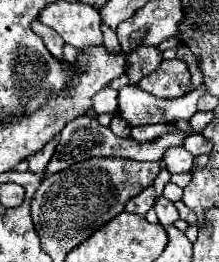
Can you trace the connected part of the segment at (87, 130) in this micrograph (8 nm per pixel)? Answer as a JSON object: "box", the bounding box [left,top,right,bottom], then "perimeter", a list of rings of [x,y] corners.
{"box":[46,117,186,175],"perimeter":[[[78,117],[74,121],[70,121],[62,133],[60,133],[60,143],[50,159],[50,163],[46,165],[46,175],[52,175],[52,173],[58,173],[58,171],[64,171],[66,167],[74,165],[74,163],[80,163],[84,159],[90,159],[90,157],[124,157],[124,159],[134,159],[134,161],[160,161],[164,151],[170,149],[170,147],[178,147],[182,145],[186,133],[168,133],[168,135],[162,135],[154,141],[148,141],[148,143],[140,143],[140,141],[134,141],[134,139],[116,139],[116,135],[108,129],[108,127],[102,127],[96,117]]]}

